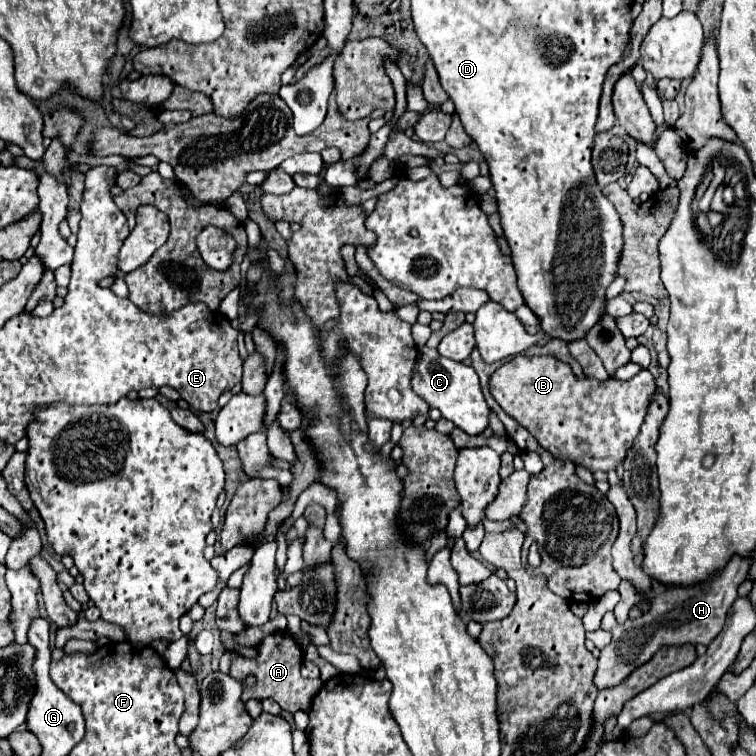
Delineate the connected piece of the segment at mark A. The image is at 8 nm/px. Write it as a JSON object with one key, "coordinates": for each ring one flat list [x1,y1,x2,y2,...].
{"coordinates":[[271,633,271,635,267,635,261,643,259,643,259,647,257,647,257,651,259,651,259,657,257,659,245,659,245,657,239,657,239,659,235,659,233,663,231,663,231,671,229,671,229,675,231,677,235,677,235,679,239,679,239,681,243,681,245,679,245,675,249,675,249,673,253,673,255,677,257,677,257,683,255,683,255,687,253,689,243,689,243,701,247,701,247,699,251,699,251,697,255,697,255,699,265,699,265,697,271,697,271,699,275,699,279,705,281,705,281,709,285,709,285,711,291,711,291,713,295,713,295,711,299,711,299,709,303,709,303,711,309,711,311,709,311,699,317,695,317,691,321,689,321,685,323,685,323,681,317,681,317,679,303,679,301,677,301,673,299,673,299,669,301,669,301,647,295,643,295,639,291,637,291,635,285,635,285,633]]}

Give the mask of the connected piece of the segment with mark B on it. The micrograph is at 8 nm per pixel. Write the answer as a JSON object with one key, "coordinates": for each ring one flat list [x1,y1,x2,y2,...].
{"coordinates":[[517,355,515,359,501,365,491,377,491,395,501,405,501,409,511,415,519,425,523,425,545,451,563,461,573,461,579,467,595,471,611,471,623,465,631,443,641,431,643,419,647,415,647,403,655,397,657,385,653,375,645,369,631,377,629,381,619,379,593,379,593,377,575,377,571,367,555,357,525,357]]}

